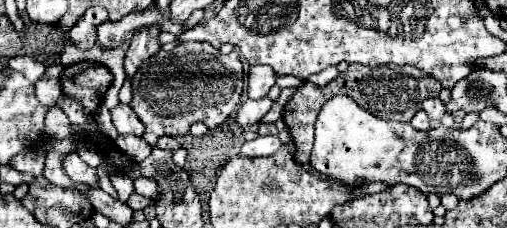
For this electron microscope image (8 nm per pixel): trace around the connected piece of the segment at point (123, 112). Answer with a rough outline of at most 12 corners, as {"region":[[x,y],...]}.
{"region":[[127,104],[113,108],[119,134],[143,136],[145,126]]}

